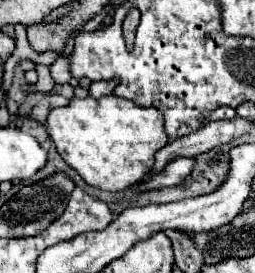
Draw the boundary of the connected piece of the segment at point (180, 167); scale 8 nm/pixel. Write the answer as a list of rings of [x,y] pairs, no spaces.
[[[175,158],[165,166],[163,172],[155,174],[149,182],[143,182],[139,190],[153,190],[153,188],[165,188],[165,186],[177,186],[183,182],[185,176],[191,174],[195,158]]]

